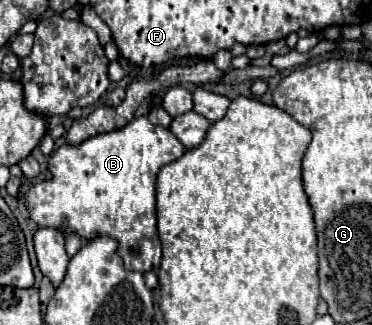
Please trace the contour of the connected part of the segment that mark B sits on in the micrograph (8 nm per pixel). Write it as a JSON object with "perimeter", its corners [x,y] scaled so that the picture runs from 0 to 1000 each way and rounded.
{"perimeter":[[[366,360],[339,391],[253,415],[204,452],[167,446],[134,477],[140,551],[91,569],[59,569],[54,588],[65,588],[75,655],[102,698],[145,698],[172,717],[199,711],[226,735],[247,735],[258,723],[306,729],[317,742],[317,785],[328,791],[333,822],[392,840],[425,828],[435,791],[419,711],[419,538],[441,508],[484,489],[495,471],[500,452],[473,428],[473,415],[462,415],[457,397],[409,385],[398,360]]]}

